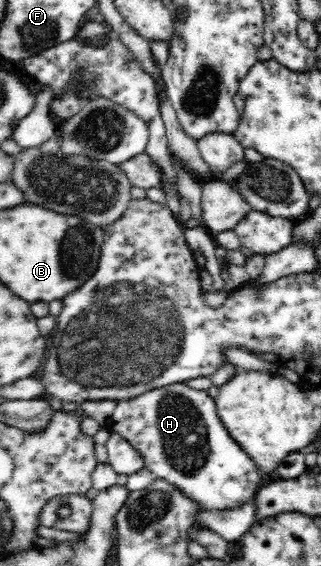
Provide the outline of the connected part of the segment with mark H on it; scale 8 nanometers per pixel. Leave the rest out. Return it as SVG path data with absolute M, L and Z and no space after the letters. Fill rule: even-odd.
M187 382L147 390L137 397L118 401L106 426L111 433L122 435L138 450L145 460L146 468L154 472L157 477L177 486L187 494L187 498L201 504L202 509L226 510L240 506L244 502L251 501L258 490L261 472L222 425L215 398L209 395L208 390L191 388Z

